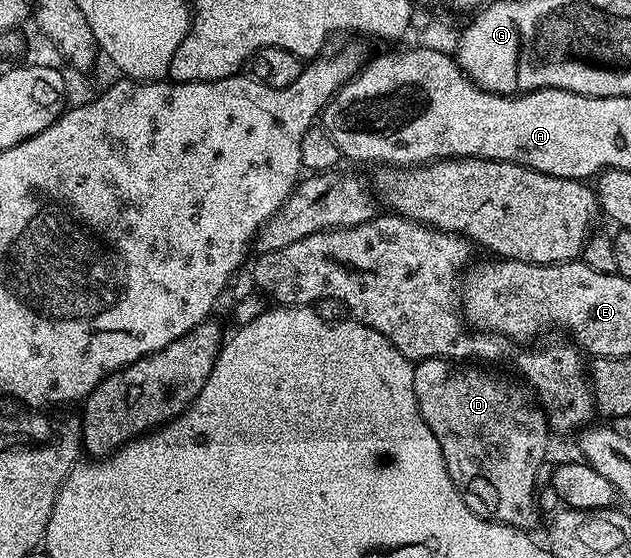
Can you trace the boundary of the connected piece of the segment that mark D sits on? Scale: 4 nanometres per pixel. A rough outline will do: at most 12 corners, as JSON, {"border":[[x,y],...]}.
{"border":[[445,358],[413,392],[468,508],[534,531],[547,415]]}

